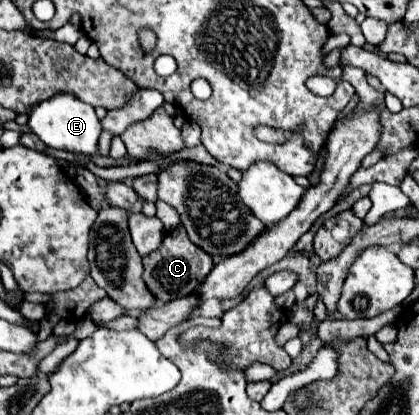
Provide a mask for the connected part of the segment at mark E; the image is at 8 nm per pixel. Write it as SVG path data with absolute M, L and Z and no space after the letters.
M55 95L49 101L39 103L29 113L29 127L31 131L53 149L71 151L71 153L85 153L85 155L99 155L99 135L103 131L95 109L87 103L81 103L73 95Z

